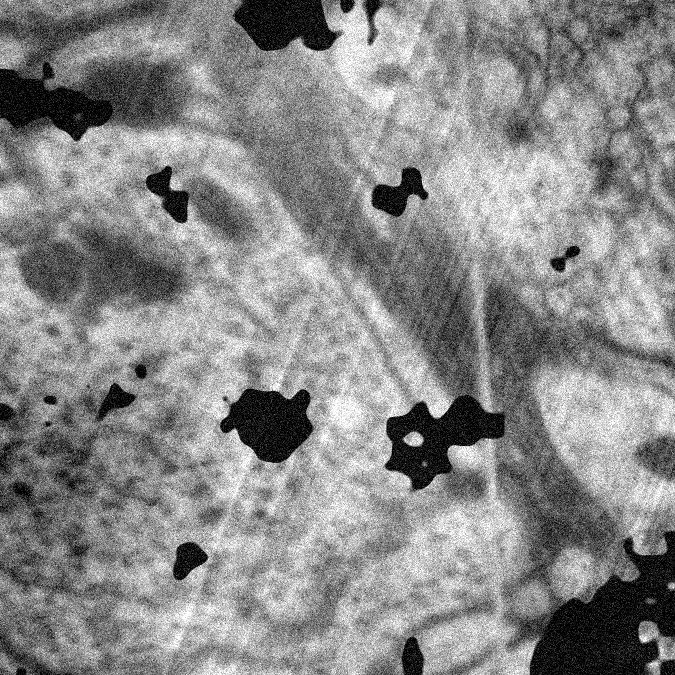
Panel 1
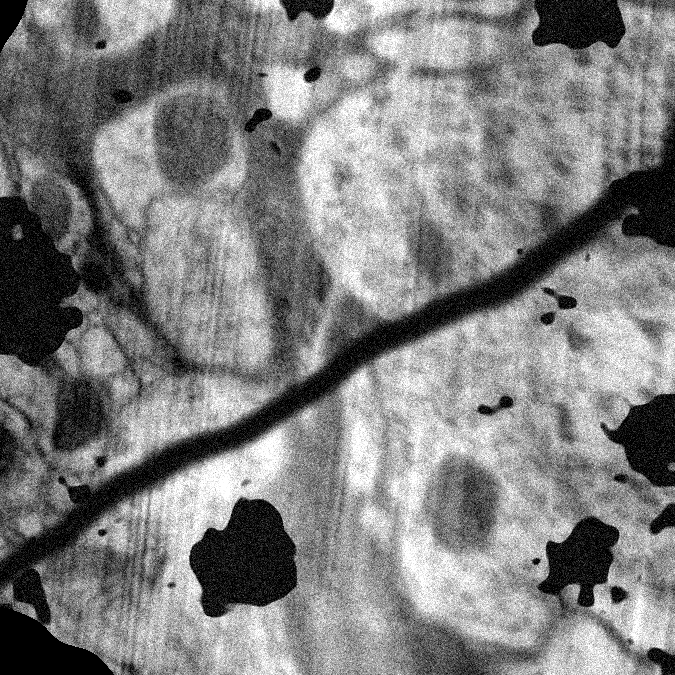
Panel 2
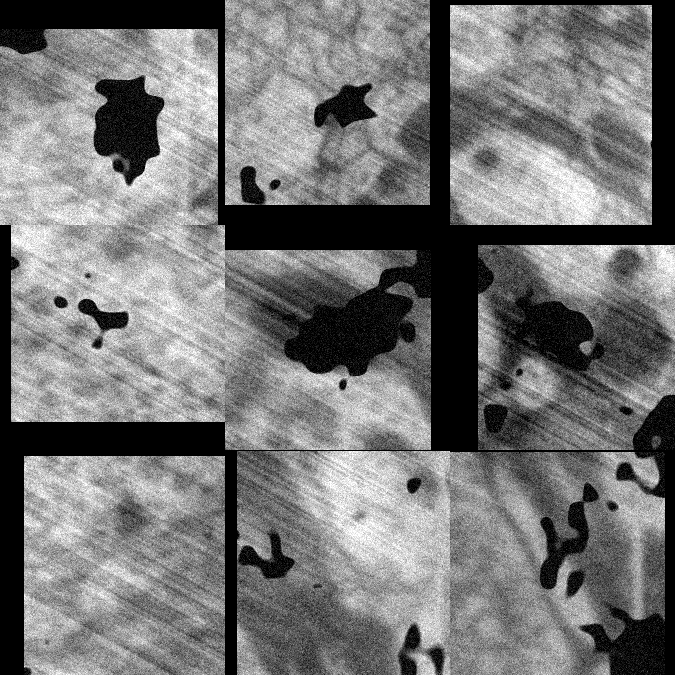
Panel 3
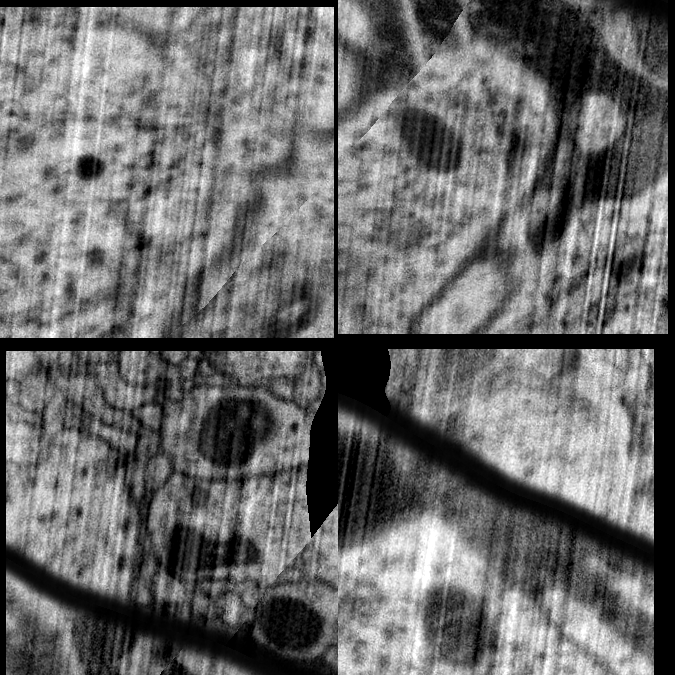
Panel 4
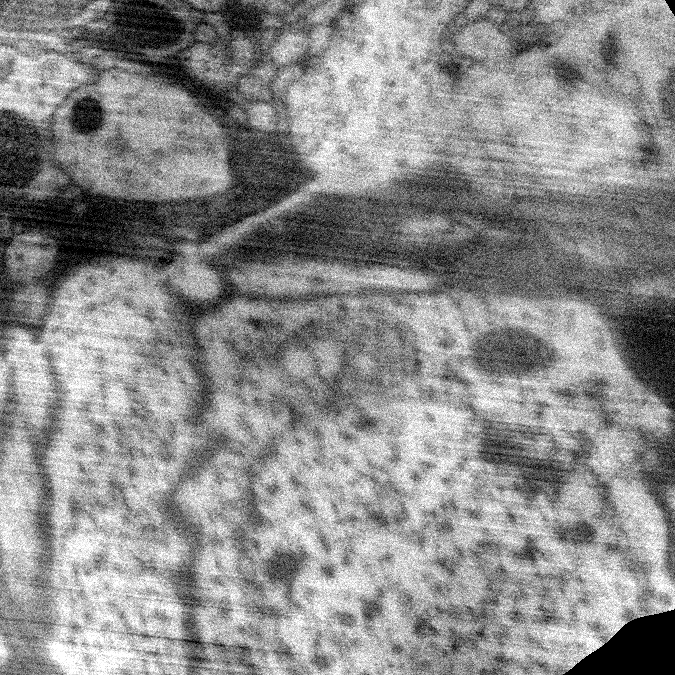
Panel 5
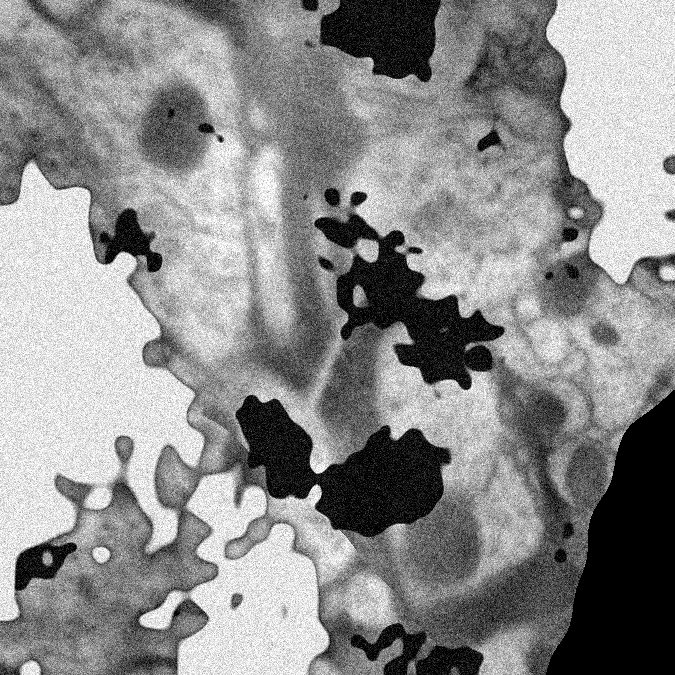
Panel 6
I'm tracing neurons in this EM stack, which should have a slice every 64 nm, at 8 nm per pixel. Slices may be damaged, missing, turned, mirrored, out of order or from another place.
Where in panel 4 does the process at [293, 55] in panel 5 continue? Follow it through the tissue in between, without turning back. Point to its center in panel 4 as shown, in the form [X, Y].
[166, 588]

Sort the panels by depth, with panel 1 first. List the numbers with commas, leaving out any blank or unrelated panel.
1, 5, 3, 4, 6, 2

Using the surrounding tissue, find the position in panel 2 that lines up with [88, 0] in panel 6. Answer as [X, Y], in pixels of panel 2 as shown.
[560, 640]

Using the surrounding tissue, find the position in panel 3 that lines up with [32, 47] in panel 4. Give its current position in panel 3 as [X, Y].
[72, 255]

